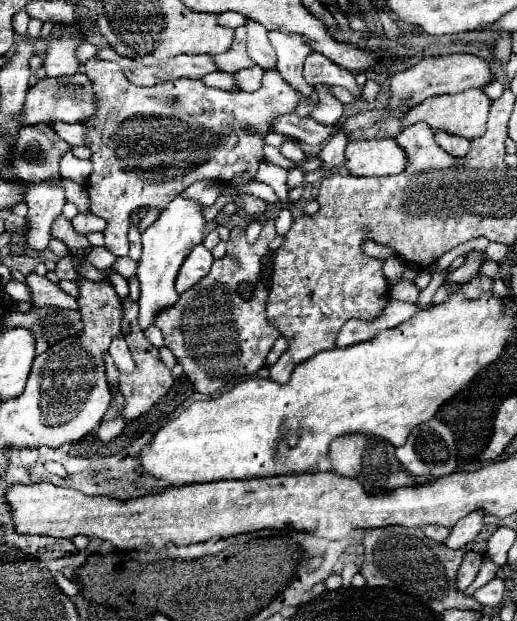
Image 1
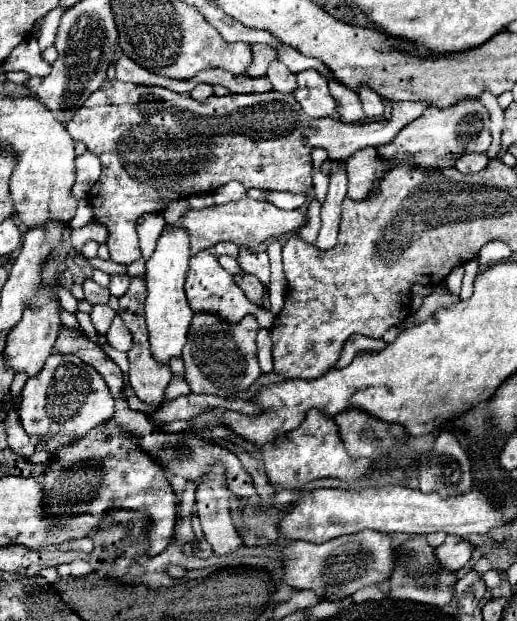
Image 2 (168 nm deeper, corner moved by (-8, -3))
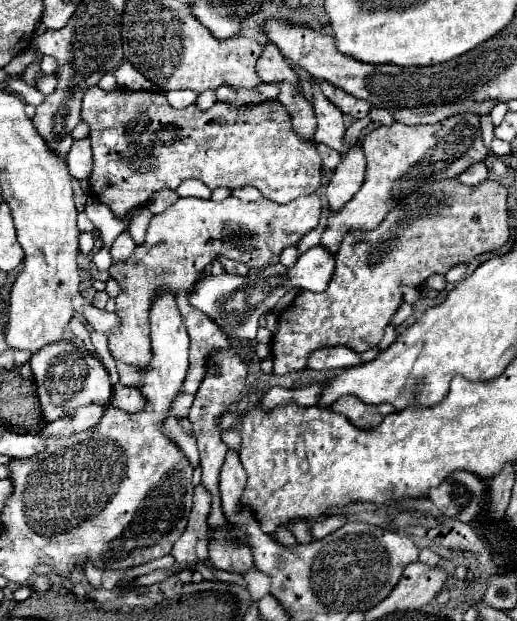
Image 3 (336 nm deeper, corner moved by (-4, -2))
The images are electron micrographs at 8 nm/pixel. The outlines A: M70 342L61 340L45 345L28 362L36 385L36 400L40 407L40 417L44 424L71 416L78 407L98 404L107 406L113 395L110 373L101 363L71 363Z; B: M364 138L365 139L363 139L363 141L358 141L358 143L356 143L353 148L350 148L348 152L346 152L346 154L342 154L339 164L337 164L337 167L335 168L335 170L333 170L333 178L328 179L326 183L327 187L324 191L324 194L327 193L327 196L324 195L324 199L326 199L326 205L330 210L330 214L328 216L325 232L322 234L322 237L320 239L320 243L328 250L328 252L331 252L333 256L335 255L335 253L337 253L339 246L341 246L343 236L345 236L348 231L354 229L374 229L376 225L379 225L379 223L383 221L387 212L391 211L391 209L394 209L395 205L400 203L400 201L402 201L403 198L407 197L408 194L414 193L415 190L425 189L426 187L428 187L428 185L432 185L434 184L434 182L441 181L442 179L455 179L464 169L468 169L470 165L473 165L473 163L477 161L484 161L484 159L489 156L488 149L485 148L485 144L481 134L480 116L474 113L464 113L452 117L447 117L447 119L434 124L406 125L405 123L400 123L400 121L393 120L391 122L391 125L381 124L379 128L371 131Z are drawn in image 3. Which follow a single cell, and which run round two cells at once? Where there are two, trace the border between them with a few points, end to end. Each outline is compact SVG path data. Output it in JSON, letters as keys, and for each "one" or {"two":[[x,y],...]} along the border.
{"A":"one","B":{"two":[[361,142],[360,145],[365,157],[363,182],[354,195],[337,212],[330,212]]}}

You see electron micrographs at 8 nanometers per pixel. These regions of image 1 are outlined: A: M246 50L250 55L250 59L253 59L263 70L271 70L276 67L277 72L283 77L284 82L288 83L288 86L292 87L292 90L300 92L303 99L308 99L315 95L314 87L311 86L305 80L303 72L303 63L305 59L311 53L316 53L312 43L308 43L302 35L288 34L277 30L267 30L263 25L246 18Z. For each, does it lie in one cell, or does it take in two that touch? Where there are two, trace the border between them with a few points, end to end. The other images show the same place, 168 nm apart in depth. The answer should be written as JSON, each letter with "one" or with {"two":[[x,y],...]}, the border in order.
{"A":{"two":[[268,30],[267,37],[274,48],[276,66]]}}

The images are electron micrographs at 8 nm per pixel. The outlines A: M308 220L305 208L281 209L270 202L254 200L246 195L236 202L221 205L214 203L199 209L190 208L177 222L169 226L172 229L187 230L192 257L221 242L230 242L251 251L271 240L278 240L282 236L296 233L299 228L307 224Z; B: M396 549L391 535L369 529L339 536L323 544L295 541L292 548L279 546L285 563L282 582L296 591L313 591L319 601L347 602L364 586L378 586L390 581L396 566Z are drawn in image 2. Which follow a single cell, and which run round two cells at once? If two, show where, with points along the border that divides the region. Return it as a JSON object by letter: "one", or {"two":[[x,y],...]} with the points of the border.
{"A":"one","B":"one"}

